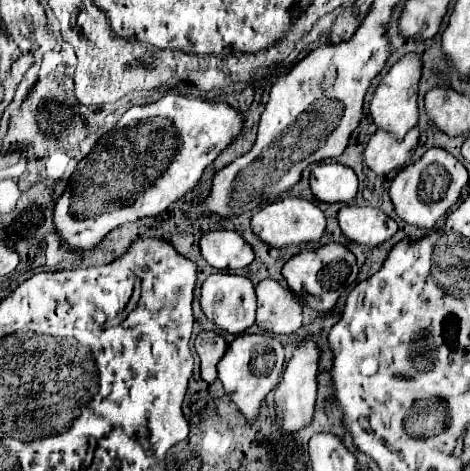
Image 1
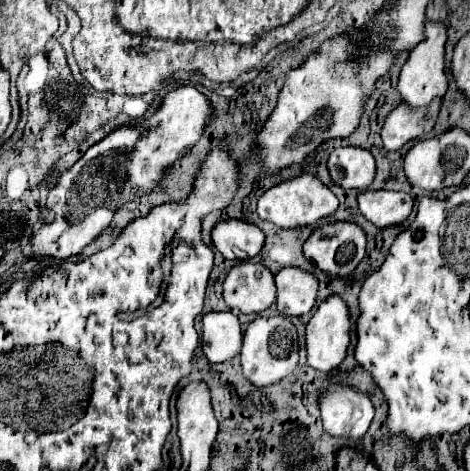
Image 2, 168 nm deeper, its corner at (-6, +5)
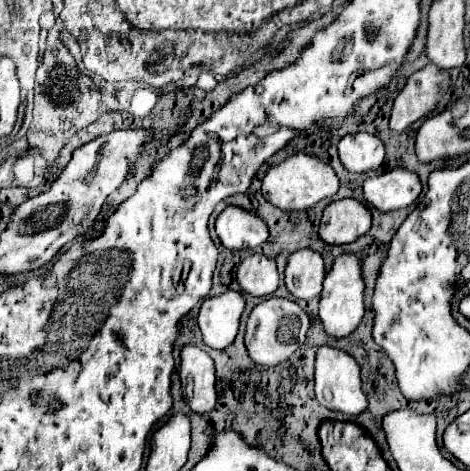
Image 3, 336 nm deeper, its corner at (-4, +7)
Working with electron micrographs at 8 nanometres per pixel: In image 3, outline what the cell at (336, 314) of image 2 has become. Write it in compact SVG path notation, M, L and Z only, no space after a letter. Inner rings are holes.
M342 254L334 260L332 270L324 278L324 290L320 294L320 320L328 336L348 336L356 330L364 316L364 278L362 260L358 254Z

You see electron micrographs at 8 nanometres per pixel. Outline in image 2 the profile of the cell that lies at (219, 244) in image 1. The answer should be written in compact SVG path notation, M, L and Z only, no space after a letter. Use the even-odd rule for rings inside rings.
M222 220L212 230L216 250L228 260L252 260L264 244L264 234L258 226L242 220Z

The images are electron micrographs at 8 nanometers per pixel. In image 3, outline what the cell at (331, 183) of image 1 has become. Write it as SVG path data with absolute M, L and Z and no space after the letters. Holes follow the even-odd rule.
M370 132L346 134L338 144L340 160L350 172L366 172L382 166L386 158L386 148L380 136Z

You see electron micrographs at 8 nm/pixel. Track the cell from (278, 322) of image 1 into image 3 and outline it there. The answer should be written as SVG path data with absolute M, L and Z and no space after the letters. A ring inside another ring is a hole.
M300 248L290 254L286 266L286 286L294 300L312 300L322 292L324 258L320 252Z

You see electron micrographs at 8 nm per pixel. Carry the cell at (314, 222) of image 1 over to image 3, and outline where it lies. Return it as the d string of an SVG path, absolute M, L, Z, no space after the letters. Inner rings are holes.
M294 154L286 160L282 160L280 164L272 166L264 180L262 180L262 194L278 208L282 210L306 210L312 208L316 202L324 200L324 198L334 198L334 194L338 192L338 176L334 172L334 168L318 158L318 156L310 156L310 154Z

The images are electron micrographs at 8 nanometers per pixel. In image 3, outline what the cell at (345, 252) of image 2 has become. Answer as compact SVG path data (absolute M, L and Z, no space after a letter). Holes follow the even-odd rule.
M356 198L334 200L324 208L320 238L328 244L350 244L370 228L370 208Z

